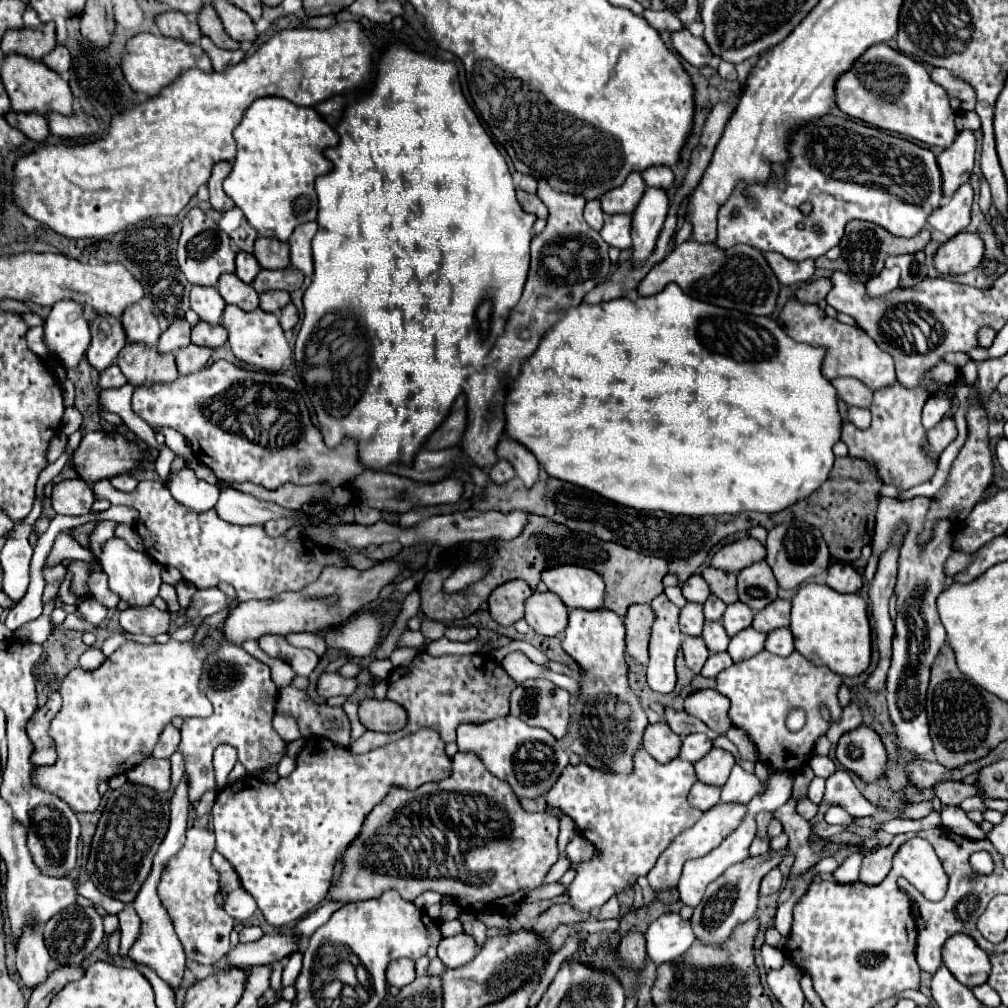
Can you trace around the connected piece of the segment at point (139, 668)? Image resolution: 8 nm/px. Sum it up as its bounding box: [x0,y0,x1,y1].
[31,634,221,814]

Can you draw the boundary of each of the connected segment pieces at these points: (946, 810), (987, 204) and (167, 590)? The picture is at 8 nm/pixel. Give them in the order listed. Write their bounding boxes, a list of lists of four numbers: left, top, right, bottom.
[[940,806,987,840],[979,180,993,216],[159,584,181,614]]

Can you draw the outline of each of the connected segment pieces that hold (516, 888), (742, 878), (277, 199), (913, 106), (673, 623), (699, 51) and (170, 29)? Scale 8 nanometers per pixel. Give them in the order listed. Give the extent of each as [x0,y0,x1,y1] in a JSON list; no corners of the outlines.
[[325,752,559,912],[691,850,783,946],[223,96,337,242],[835,44,957,148],[647,594,683,694],[671,30,713,68],[157,10,203,44]]

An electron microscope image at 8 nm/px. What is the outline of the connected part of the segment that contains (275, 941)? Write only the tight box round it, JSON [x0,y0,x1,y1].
[225,934,297,968]

